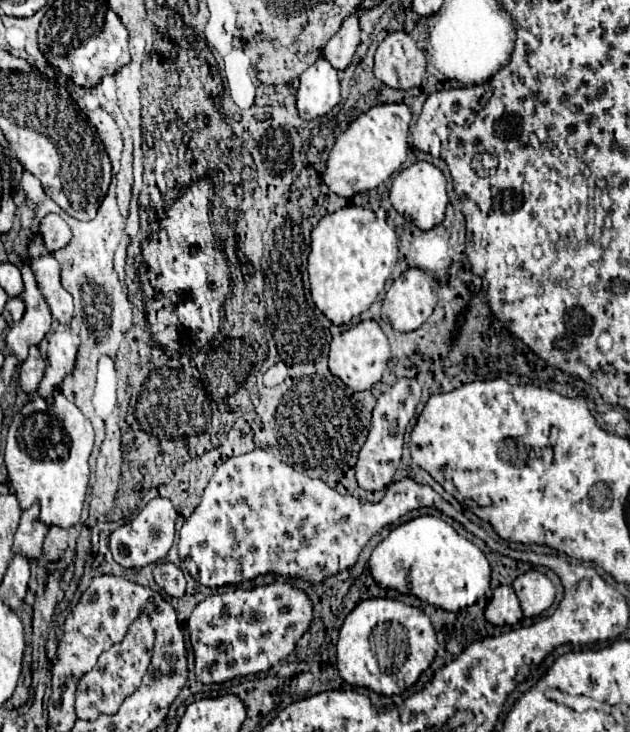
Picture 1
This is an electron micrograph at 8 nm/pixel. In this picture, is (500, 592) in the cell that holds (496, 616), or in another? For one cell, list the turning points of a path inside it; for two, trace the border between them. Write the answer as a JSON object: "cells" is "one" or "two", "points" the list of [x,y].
{"cells":"one","points":[[497,604]]}

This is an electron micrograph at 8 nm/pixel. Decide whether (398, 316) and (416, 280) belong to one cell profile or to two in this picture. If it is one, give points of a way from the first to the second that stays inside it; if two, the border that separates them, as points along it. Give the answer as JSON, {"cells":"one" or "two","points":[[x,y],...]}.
{"cells":"one","points":[[398,295]]}

